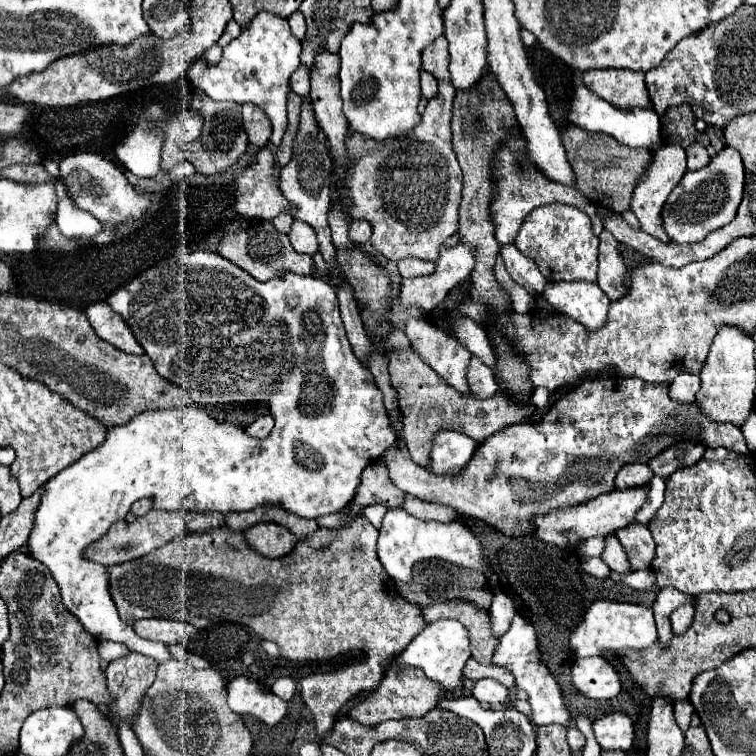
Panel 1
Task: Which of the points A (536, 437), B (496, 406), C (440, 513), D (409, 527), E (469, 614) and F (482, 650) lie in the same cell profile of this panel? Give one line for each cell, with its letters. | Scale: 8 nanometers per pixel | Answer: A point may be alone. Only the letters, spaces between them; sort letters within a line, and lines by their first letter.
A
B
C
D
E F

